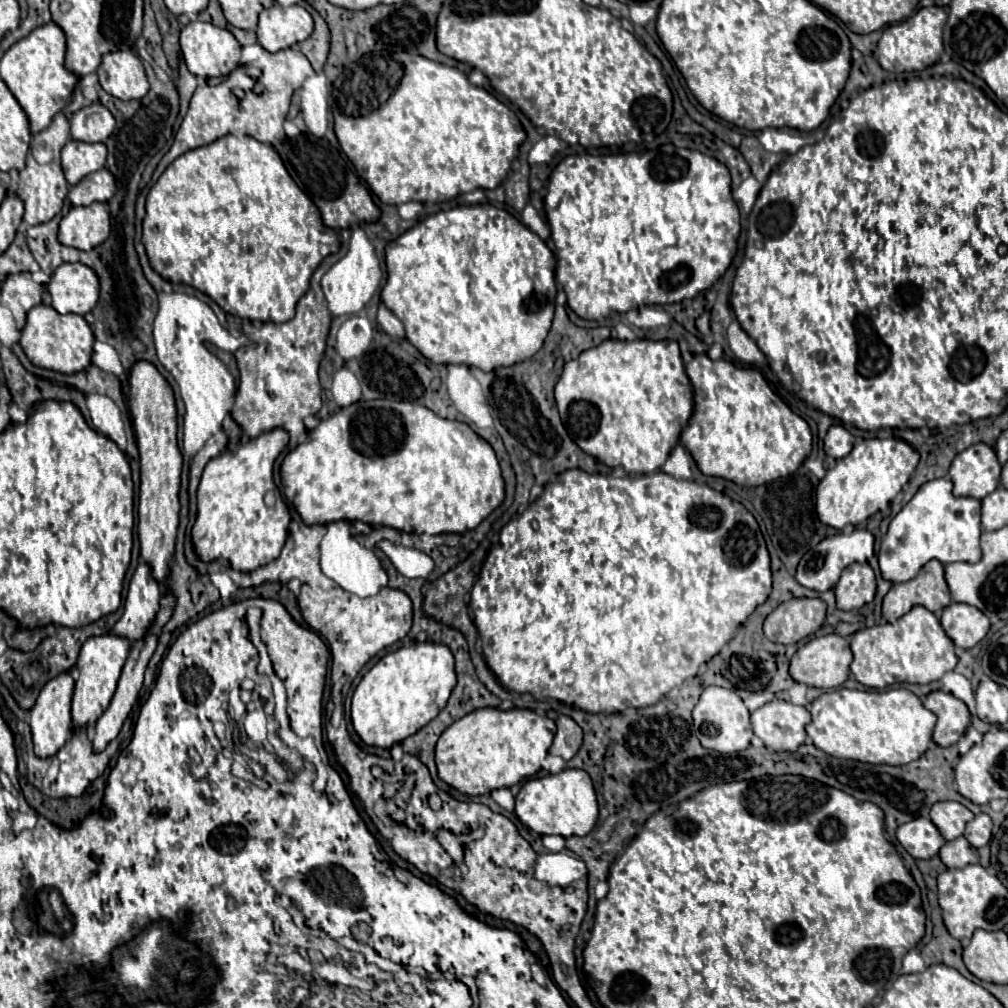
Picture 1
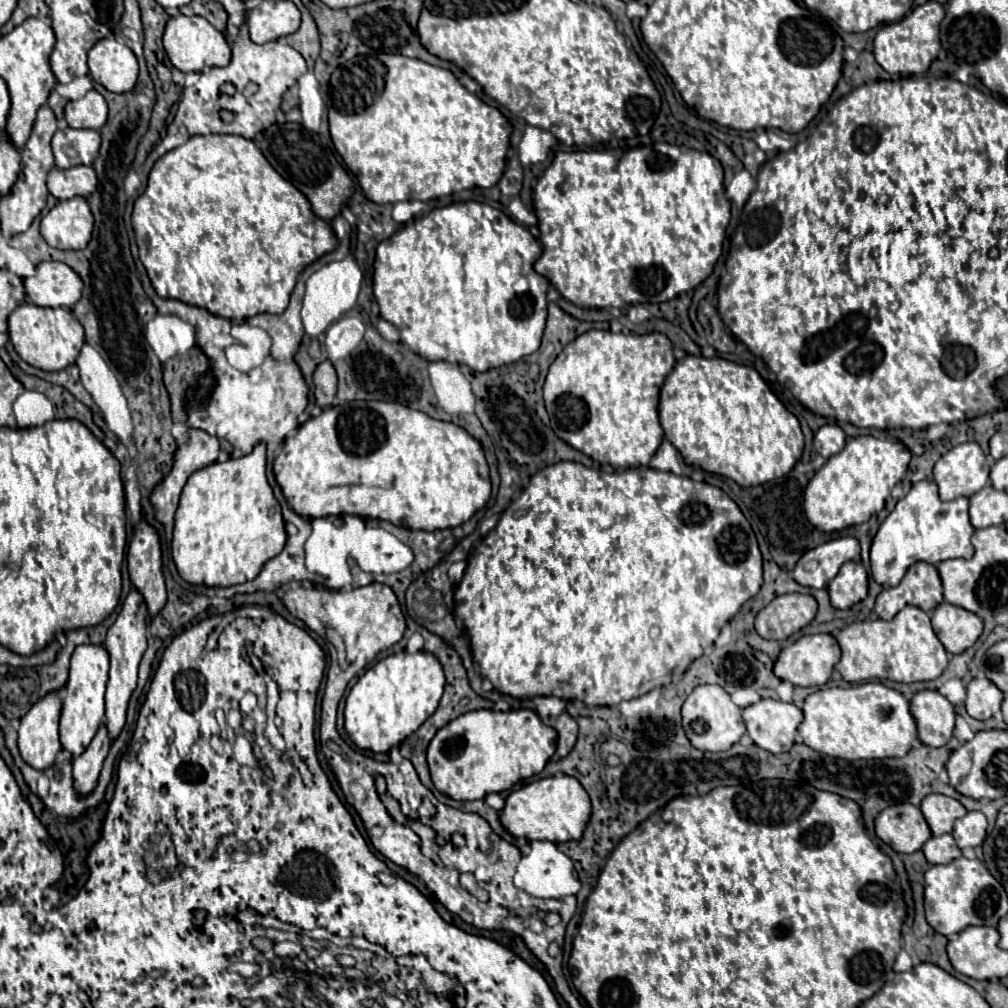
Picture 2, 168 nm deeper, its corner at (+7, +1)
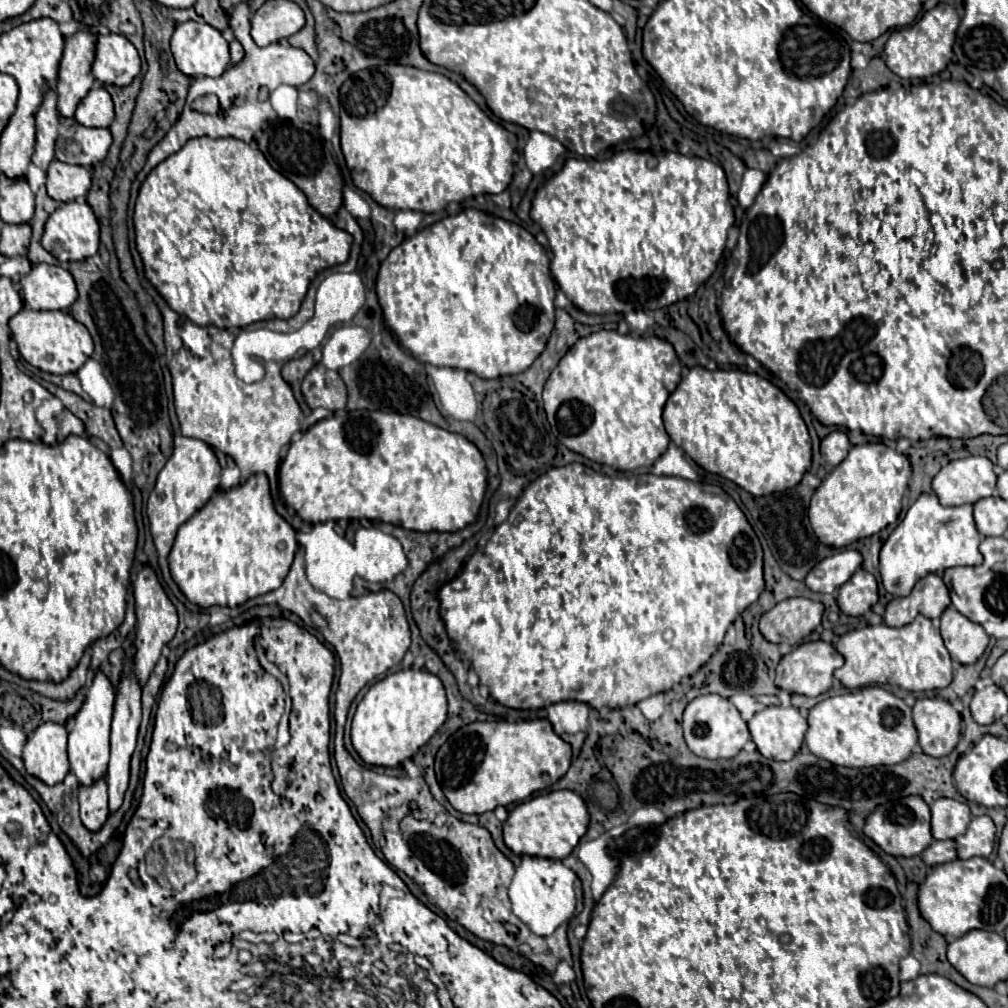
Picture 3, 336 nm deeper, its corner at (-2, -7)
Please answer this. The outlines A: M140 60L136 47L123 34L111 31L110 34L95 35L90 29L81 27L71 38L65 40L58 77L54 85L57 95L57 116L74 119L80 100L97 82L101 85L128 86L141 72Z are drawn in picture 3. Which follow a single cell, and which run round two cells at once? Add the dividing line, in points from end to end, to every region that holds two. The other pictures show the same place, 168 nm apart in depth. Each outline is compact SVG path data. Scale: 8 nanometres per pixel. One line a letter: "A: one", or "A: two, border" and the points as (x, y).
A: two, border (96, 35), (90, 69), (96, 82)

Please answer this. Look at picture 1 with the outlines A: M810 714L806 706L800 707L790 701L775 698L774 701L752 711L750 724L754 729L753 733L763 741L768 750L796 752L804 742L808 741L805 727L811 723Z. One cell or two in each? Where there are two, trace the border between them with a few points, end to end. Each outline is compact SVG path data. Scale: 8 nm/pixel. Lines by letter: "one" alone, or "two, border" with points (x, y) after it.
A: one

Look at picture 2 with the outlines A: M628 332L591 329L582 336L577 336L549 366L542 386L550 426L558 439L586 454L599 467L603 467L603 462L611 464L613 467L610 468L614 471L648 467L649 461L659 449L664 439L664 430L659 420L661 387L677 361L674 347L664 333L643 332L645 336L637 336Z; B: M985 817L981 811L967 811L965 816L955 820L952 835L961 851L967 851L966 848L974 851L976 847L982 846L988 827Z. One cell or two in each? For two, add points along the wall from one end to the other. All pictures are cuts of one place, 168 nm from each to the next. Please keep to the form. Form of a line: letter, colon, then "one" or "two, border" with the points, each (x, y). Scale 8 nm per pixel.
A: one
B: one

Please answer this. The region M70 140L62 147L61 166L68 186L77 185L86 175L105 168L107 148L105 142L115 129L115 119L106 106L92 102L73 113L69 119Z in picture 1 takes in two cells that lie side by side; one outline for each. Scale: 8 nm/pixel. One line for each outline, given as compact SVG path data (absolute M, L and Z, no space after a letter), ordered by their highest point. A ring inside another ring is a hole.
M92 102L69 119L71 138L86 143L105 143L115 129L115 119L106 106Z
M70 138L61 150L61 166L68 186L77 185L86 175L105 168L106 161L105 143L86 143Z

